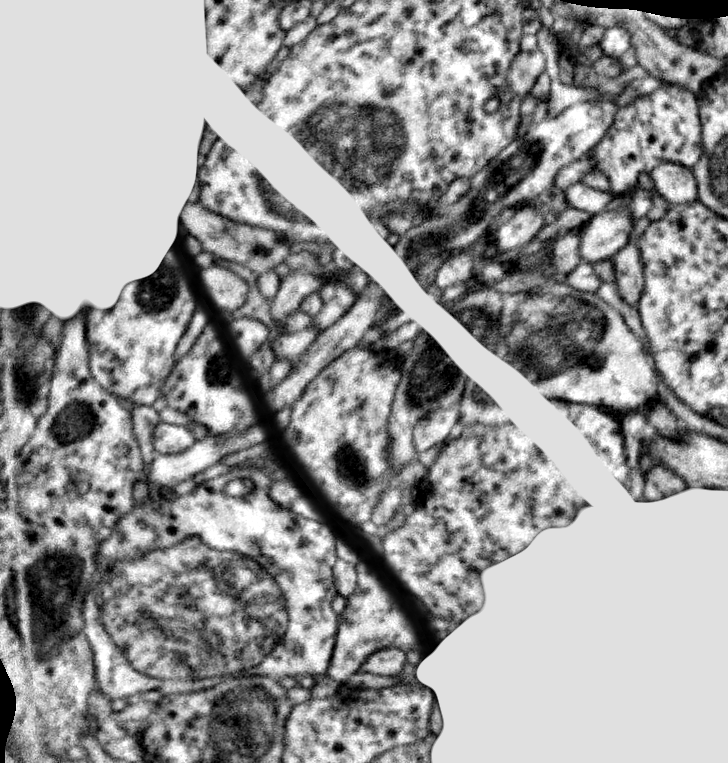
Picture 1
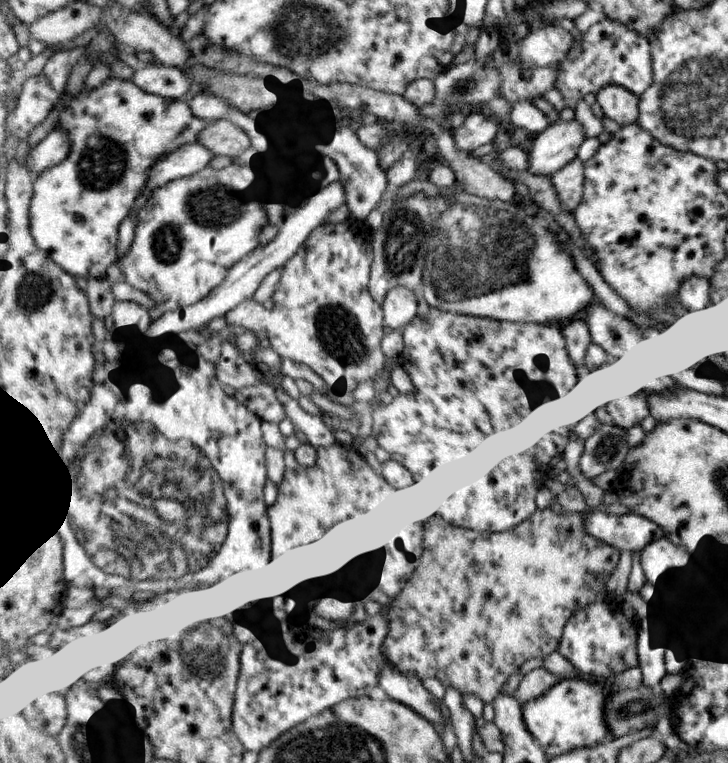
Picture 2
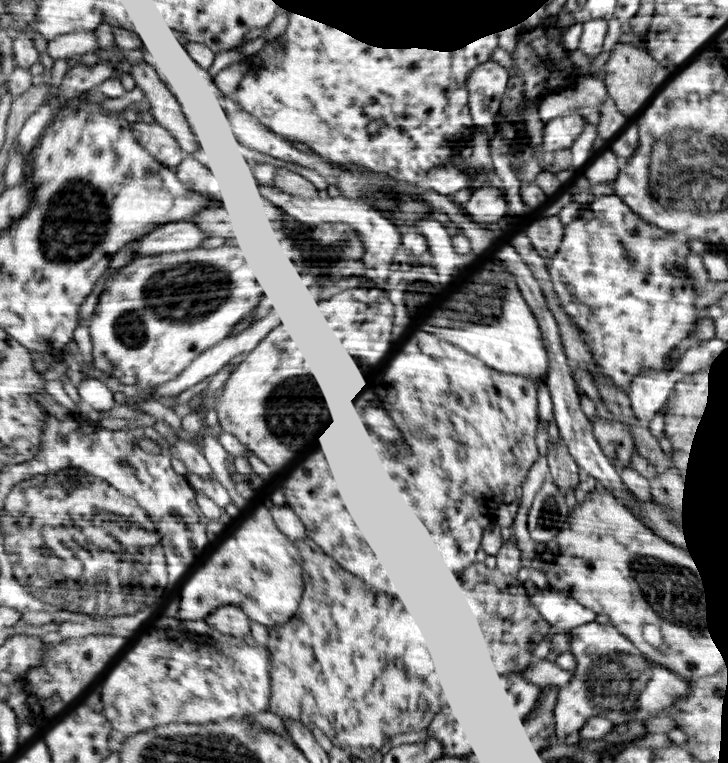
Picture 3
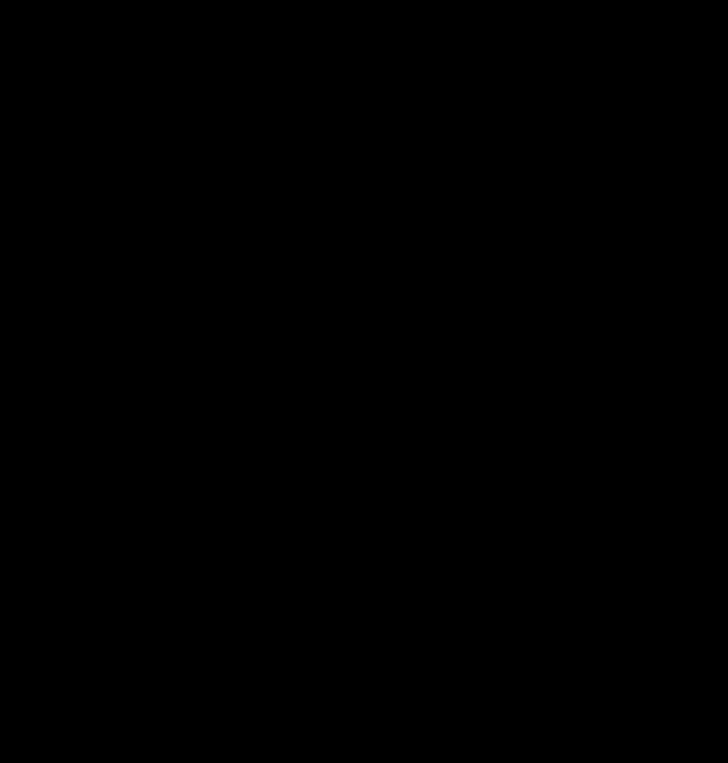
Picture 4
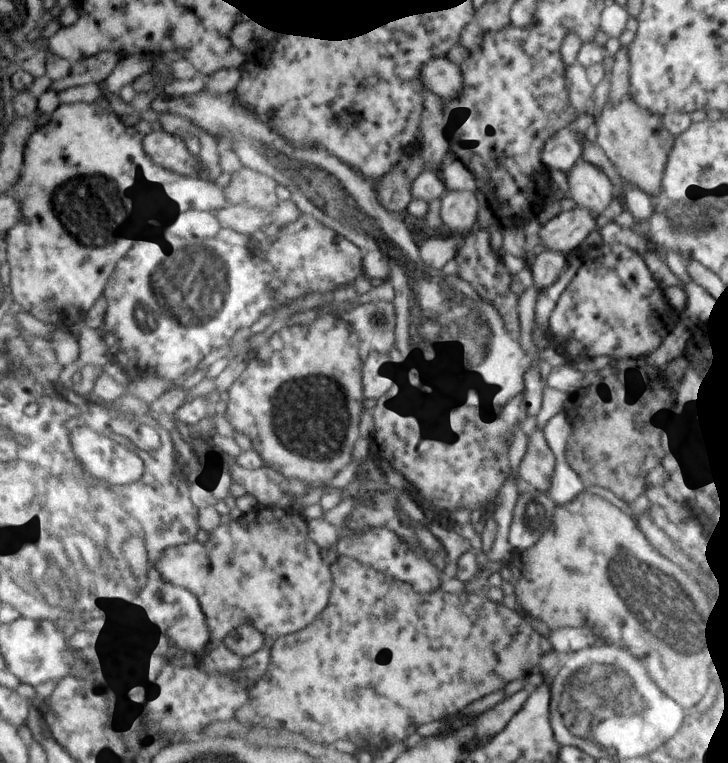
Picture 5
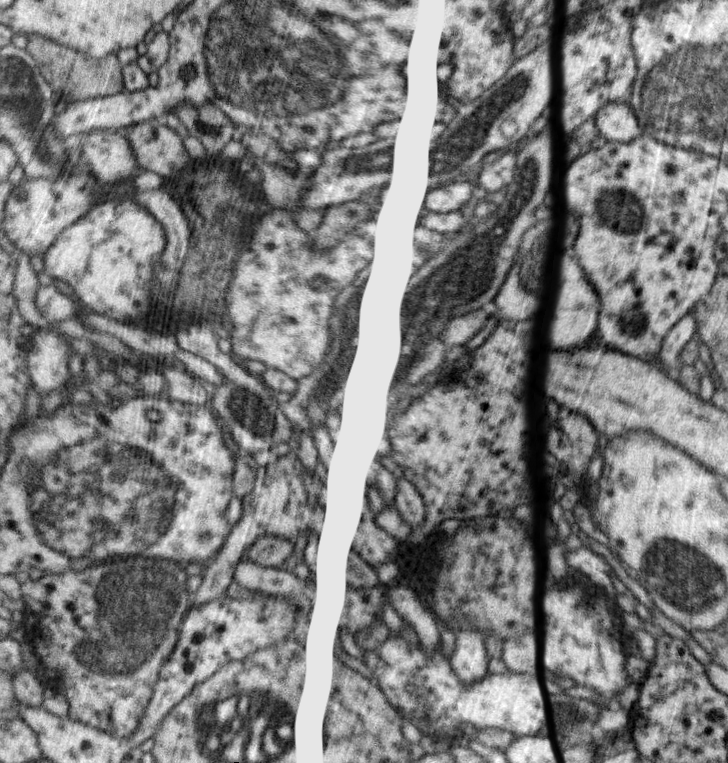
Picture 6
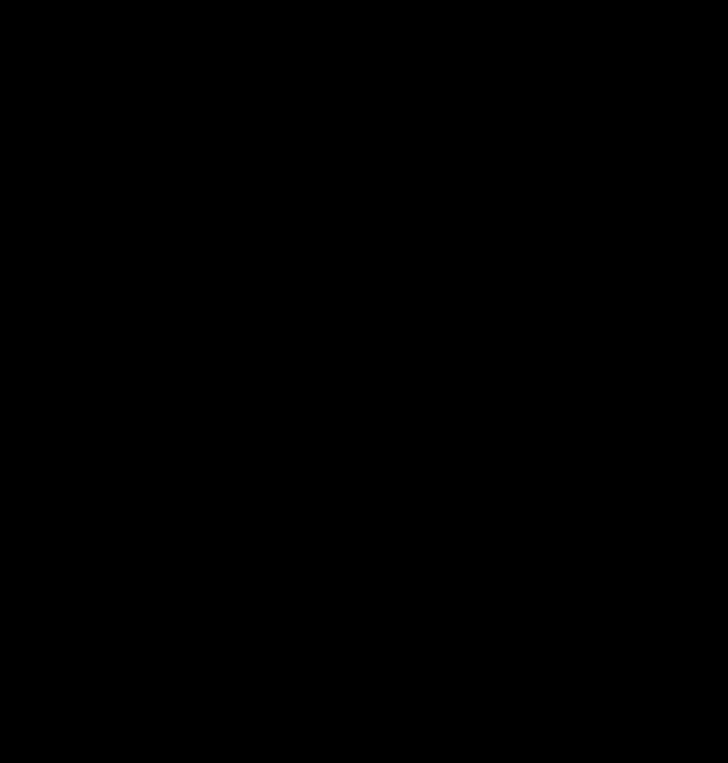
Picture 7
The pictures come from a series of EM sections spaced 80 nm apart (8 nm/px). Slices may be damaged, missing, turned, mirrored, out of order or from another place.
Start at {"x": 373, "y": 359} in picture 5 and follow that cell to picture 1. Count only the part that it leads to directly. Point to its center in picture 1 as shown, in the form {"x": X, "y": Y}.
{"x": 434, "y": 429}

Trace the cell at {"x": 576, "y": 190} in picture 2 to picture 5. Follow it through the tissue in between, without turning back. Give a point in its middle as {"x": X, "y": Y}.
{"x": 548, "y": 268}

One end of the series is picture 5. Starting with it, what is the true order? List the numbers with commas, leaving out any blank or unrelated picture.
5, 3, 2, 1, 6

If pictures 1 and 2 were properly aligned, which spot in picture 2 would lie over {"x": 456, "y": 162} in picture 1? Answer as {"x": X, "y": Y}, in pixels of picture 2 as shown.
{"x": 411, "y": 64}

